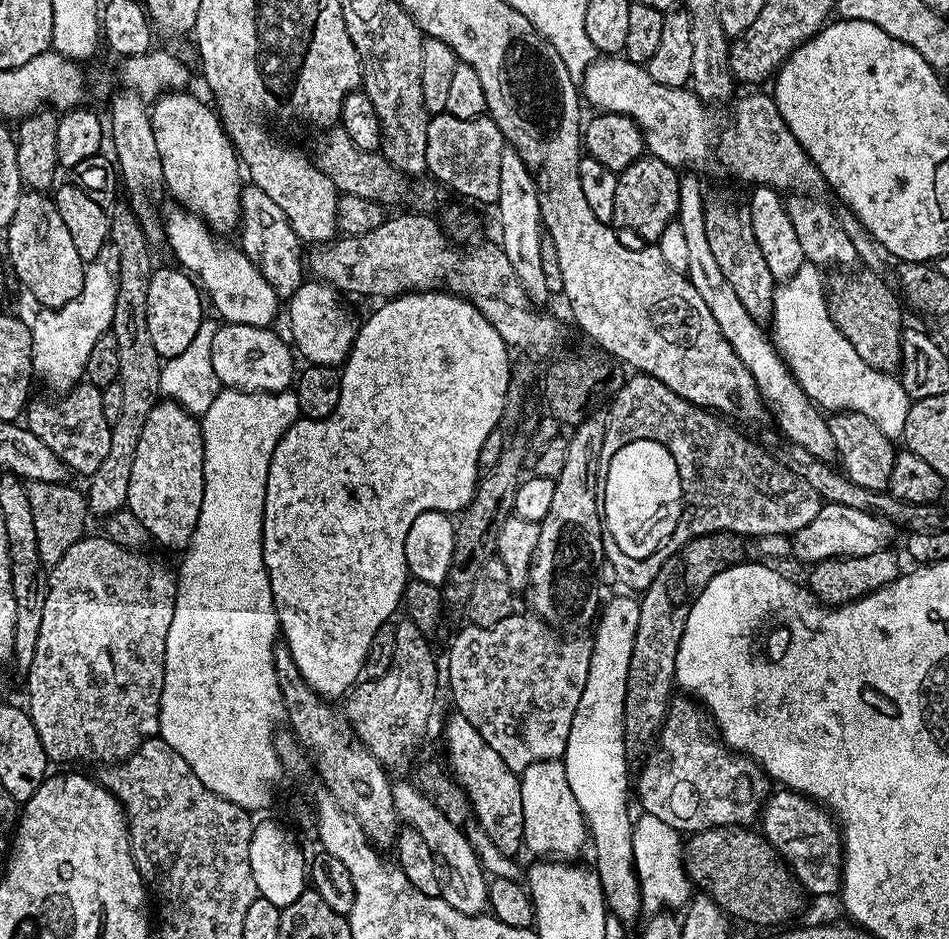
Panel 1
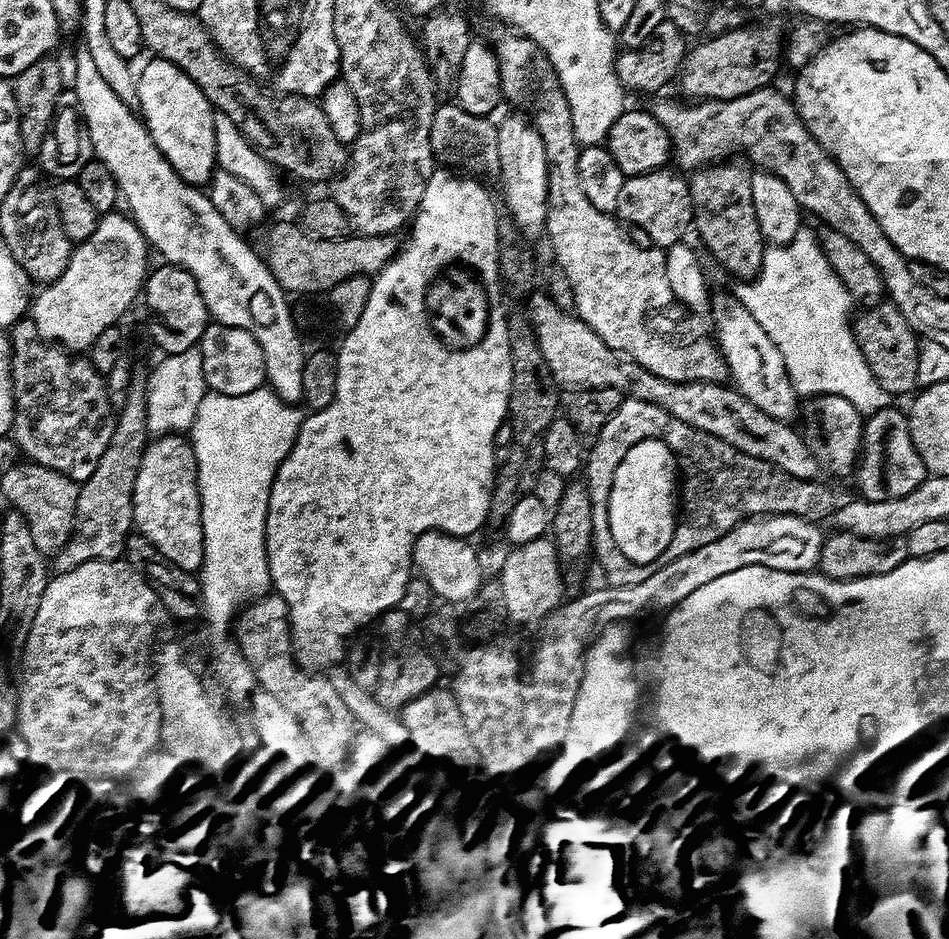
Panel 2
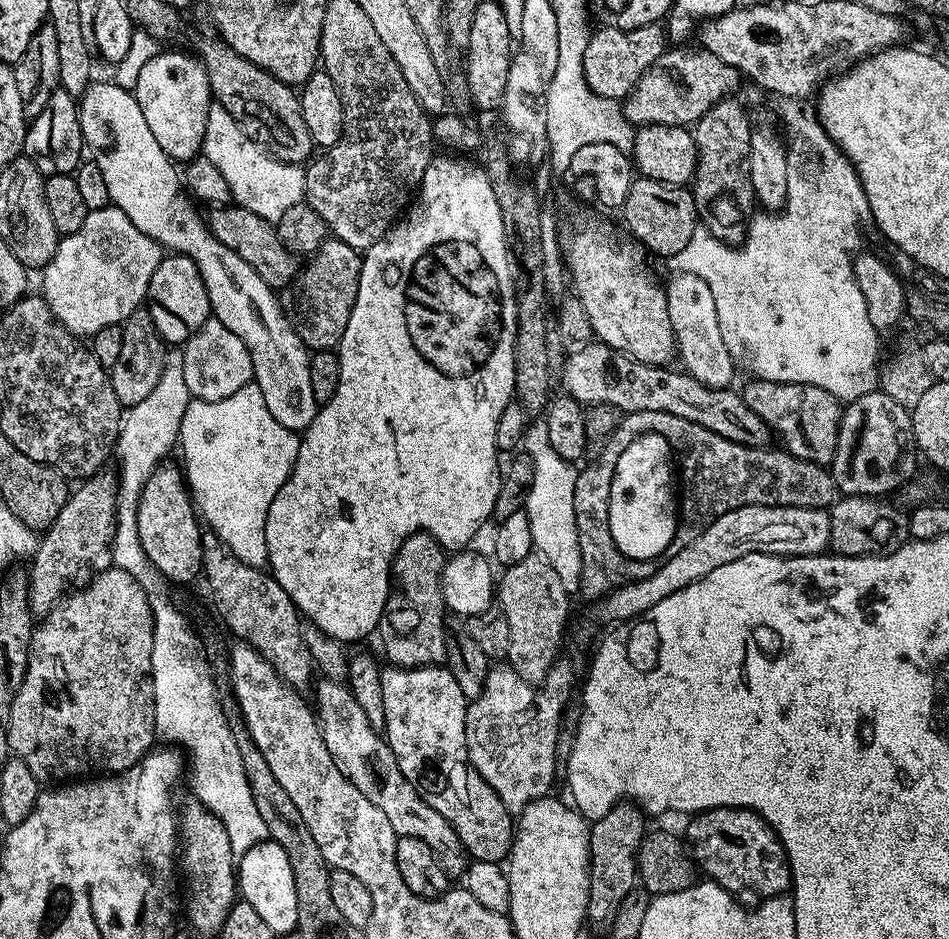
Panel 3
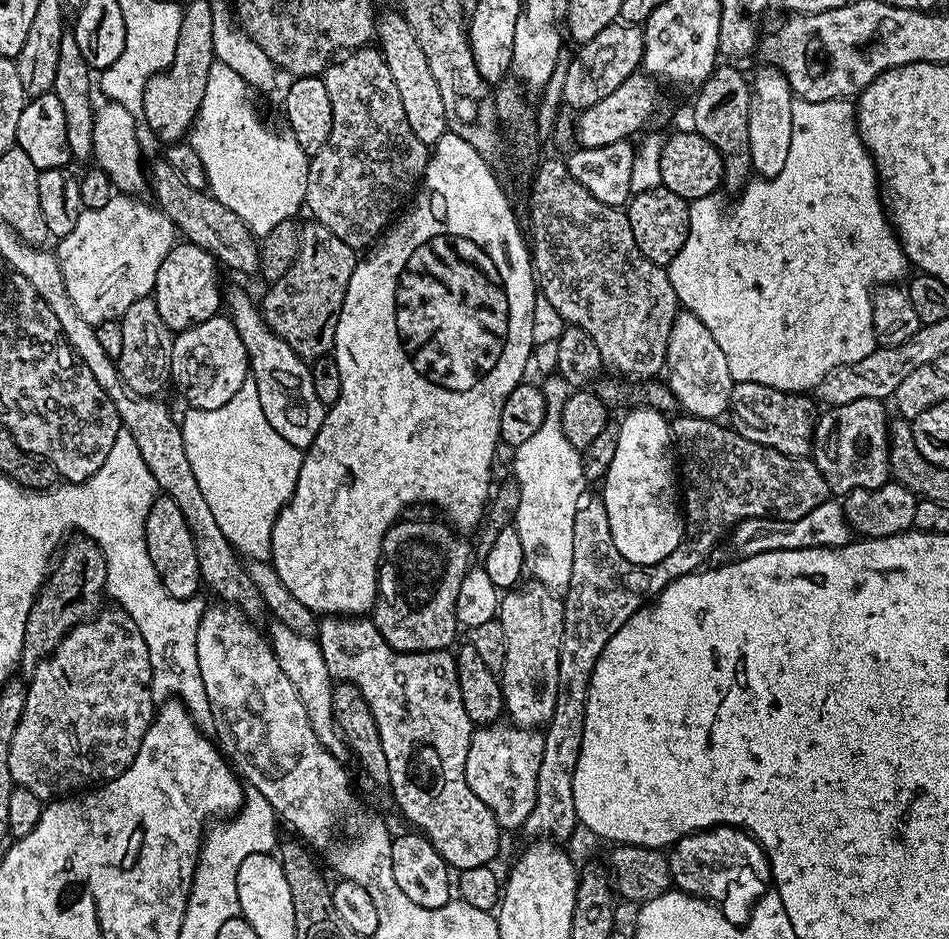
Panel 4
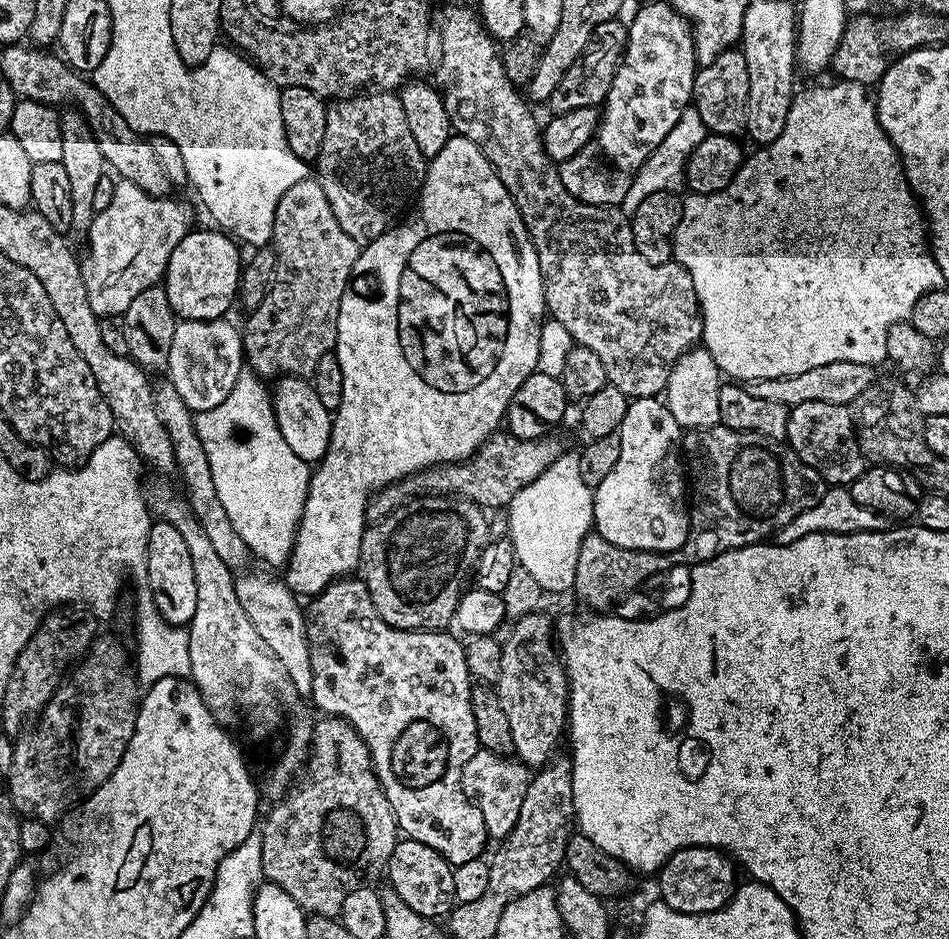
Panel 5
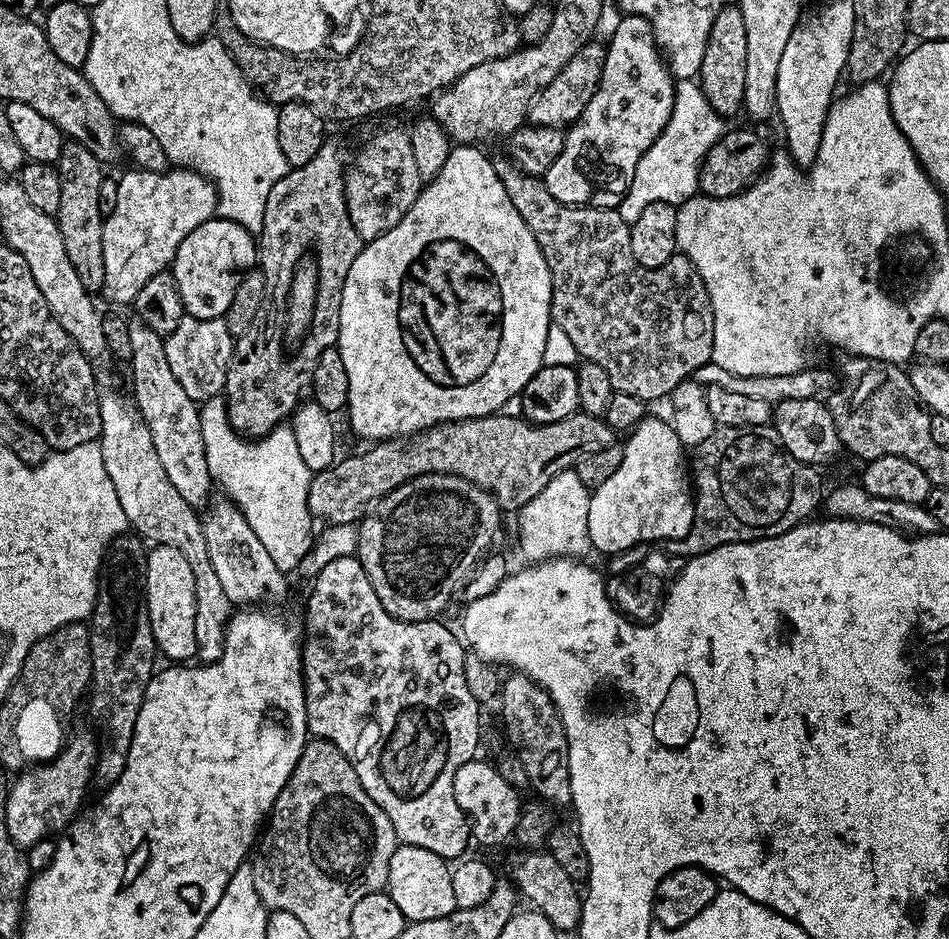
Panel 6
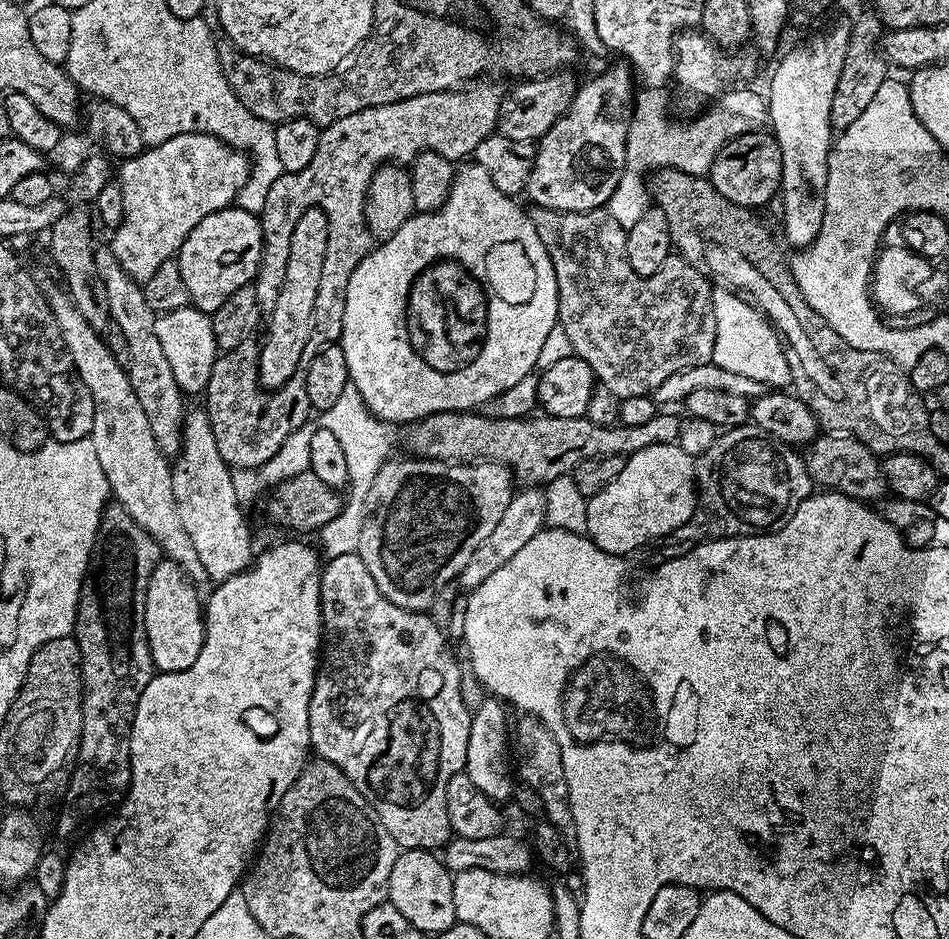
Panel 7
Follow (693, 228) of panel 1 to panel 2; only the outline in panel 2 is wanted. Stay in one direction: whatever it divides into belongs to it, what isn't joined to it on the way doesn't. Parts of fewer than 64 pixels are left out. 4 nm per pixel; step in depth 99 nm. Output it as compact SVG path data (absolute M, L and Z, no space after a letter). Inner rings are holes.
M735 295L711 297L710 319L716 323L715 343L724 355L728 367L728 375L736 391L741 392L758 410L766 410L770 418L778 418L789 422L798 416L798 393L788 377L786 366L782 362L782 354L778 354L778 346L770 342L766 330L758 326L754 314L746 310L746 306Z

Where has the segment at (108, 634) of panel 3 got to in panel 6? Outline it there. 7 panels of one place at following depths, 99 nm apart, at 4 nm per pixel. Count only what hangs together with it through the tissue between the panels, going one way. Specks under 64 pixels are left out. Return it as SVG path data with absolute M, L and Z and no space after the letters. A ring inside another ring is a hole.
M88 732L69 735L63 748L53 760L45 764L33 764L11 781L6 798L6 830L19 848L27 849L34 842L42 842L57 834L76 819L85 807L84 795L88 792L96 770L98 740ZM56 832L56 833L55 833Z

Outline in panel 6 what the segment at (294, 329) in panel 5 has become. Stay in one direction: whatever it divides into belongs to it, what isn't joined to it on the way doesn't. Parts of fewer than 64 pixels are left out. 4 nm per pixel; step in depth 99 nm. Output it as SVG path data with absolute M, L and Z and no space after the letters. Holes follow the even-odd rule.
M325 139L314 158L304 166L291 168L274 184L266 198L262 230L257 233L257 265L266 281L267 299L287 301L296 262L312 244L318 266L318 296L310 330L289 360L284 360L283 329L274 328L269 307L258 312L246 334L235 337L230 366L226 370L223 395L226 397L228 424L245 438L259 438L285 423L292 413L312 395L314 366L322 350L337 347L340 339L342 286L354 259L364 249L365 241L354 229L346 210L344 174L348 162L343 146Z

